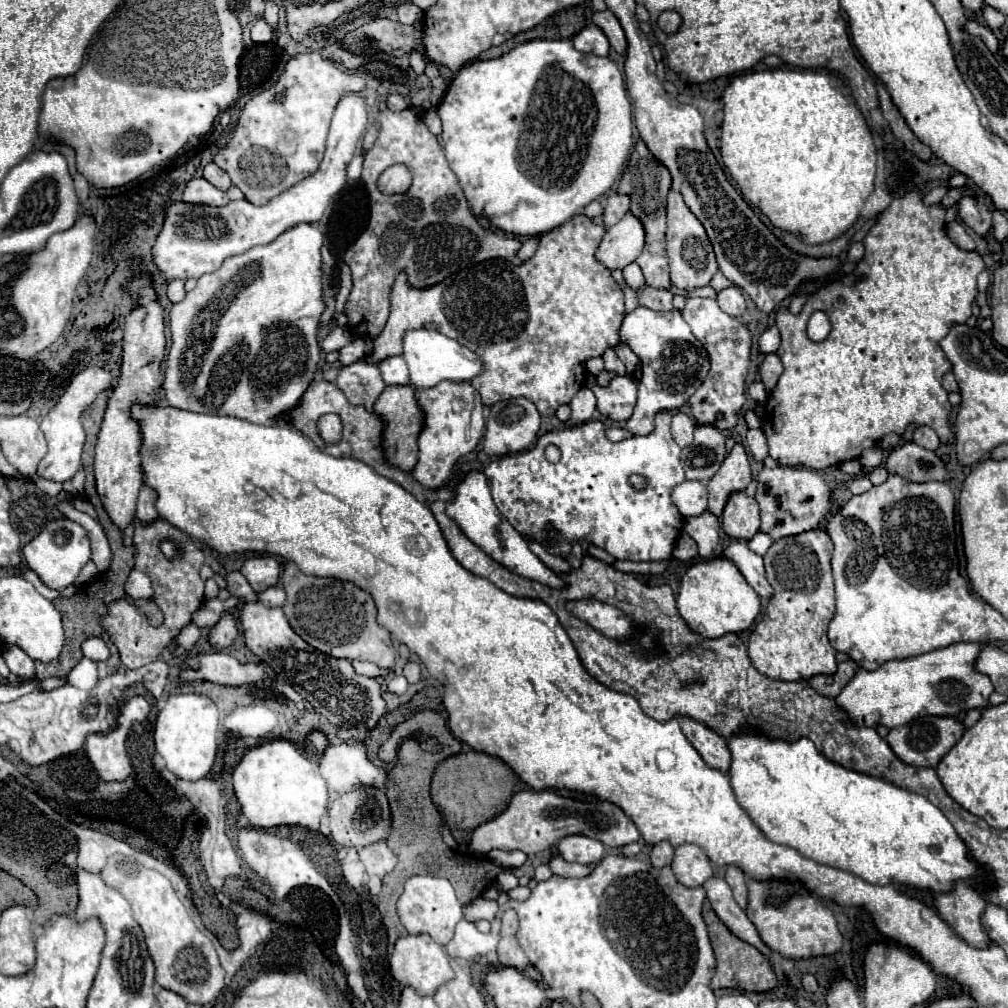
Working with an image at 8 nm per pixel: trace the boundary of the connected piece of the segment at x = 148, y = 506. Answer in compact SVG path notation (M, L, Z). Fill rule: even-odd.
M143 487L141 493L139 493L139 499L137 499L137 517L143 523L151 523L151 521L155 521L155 517L159 517L157 509L155 509L155 497L157 497L157 493L151 487Z

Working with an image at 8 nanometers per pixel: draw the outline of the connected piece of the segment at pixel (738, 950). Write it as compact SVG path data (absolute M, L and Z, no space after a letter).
M705 901L703 903L703 917L705 923L709 927L709 937L711 937L711 945L717 957L717 973L711 979L711 989L719 989L719 987L739 987L745 991L767 991L771 987L777 985L775 973L769 965L769 959L755 949L753 945L741 941L739 937L735 937L715 915L715 911L711 909L711 905Z

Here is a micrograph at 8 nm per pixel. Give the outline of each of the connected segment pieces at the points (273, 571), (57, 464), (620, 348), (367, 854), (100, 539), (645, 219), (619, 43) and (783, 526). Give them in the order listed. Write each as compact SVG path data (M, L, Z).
M257 555L257 557L249 557L243 563L241 573L247 577L247 581L251 583L251 587L261 593L261 591L273 587L279 581L281 567L279 567L279 563L277 563L275 557Z
M87 367L85 371L81 371L79 375L73 377L71 385L65 389L59 403L41 421L41 431L47 439L49 451L37 467L39 477L63 483L79 471L79 467L81 467L81 449L83 449L83 441L85 441L85 431L83 431L83 425L81 425L79 417L95 401L95 397L101 391L111 393L113 389L115 389L115 375L113 375L111 369L105 369L105 367Z
M617 345L615 349L617 349L619 359L621 359L621 361L625 363L625 367L627 367L627 377L631 377L631 375L635 373L635 369L637 369L639 359L635 357L635 353L631 353L631 349L629 349L627 345Z
M383 841L365 845L365 847L357 849L357 853L359 853L359 859L365 865L365 869L367 869L369 875L383 877L389 871L393 871L393 867L397 863L397 857L389 851L389 847Z
M59 501L57 509L59 509L59 513L63 513L63 517L79 523L87 531L87 537L91 541L91 561L95 563L95 567L99 571L107 571L109 561L111 561L111 549L109 549L109 543L107 543L107 537L105 537L101 525L91 515L77 511L69 501Z
M639 139L629 155L627 167L623 171L623 177L617 185L617 193L629 195L631 199L631 213L643 223L645 227L645 249L637 259L637 265L641 267L645 275L647 285L655 285L661 289L669 289L669 265L667 265L667 253L665 253L665 231L667 231L667 221L665 221L665 199L671 189L671 173L669 169L653 157L653 153L647 149L647 145Z
M595 11L593 13L593 23L605 33L605 37L609 39L609 43L613 45L613 49L619 55L625 55L627 41L625 41L625 33L623 33L617 17L611 11Z
M777 465L775 469L763 467L757 475L757 493L755 499L761 507L761 531L767 533L773 541L815 529L825 515L829 513L829 487L827 483L811 469L797 469Z

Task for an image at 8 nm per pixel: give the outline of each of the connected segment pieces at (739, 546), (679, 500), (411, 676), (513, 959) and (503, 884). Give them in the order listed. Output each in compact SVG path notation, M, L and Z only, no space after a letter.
M743 539L731 541L731 545L723 551L723 557L735 563L735 567L741 571L741 575L745 577L745 581L747 581L761 597L771 597L773 589L771 589L769 581L765 579L763 557L759 557L757 553L753 553L753 551L747 547L747 541L743 541Z
M683 481L673 489L673 501L685 517L701 515L707 509L707 489L699 481Z
M407 661L403 667L403 675L409 683L417 683L419 681L419 663L417 661Z
M507 909L503 913L503 923L501 923L501 933L499 933L499 963L503 967L515 967L519 971L525 971L529 965L527 955L517 943L517 913L513 909Z
M503 871L503 873L497 875L497 879L495 879L495 887L497 887L499 891L509 891L509 889L513 889L513 887L517 887L518 885L517 877L515 877L511 871Z

